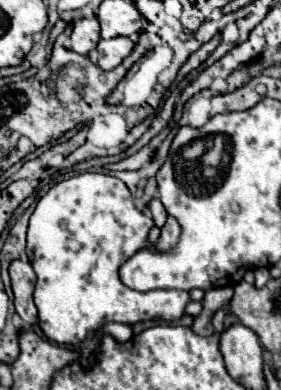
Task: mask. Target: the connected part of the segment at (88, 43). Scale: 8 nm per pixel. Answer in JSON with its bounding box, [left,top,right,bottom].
[71,16,99,54]

